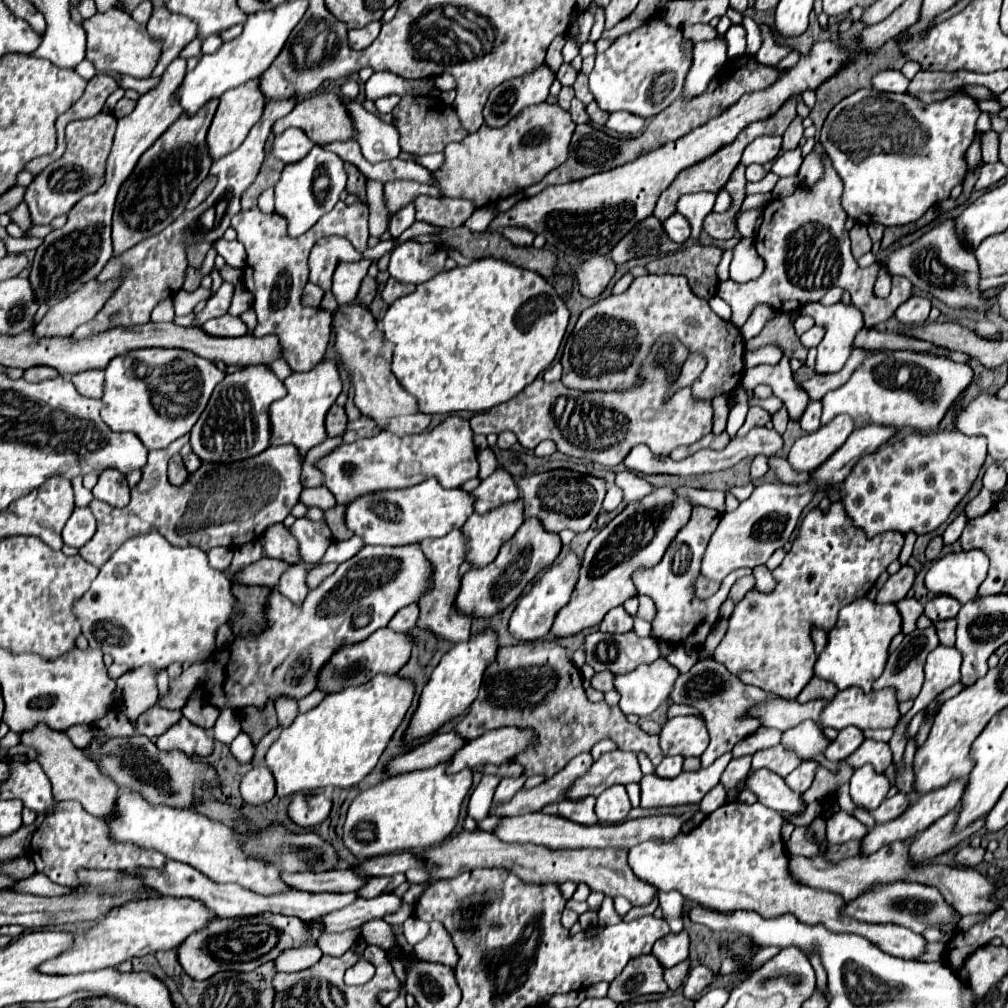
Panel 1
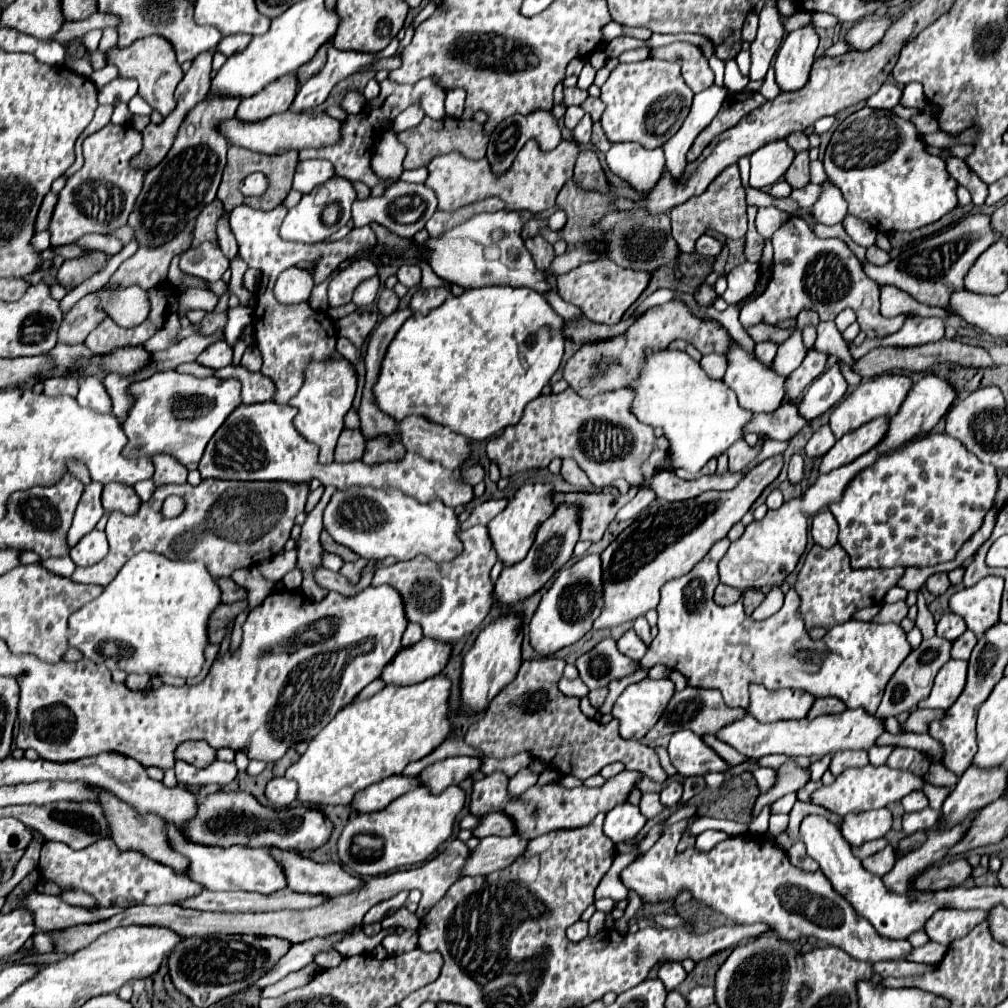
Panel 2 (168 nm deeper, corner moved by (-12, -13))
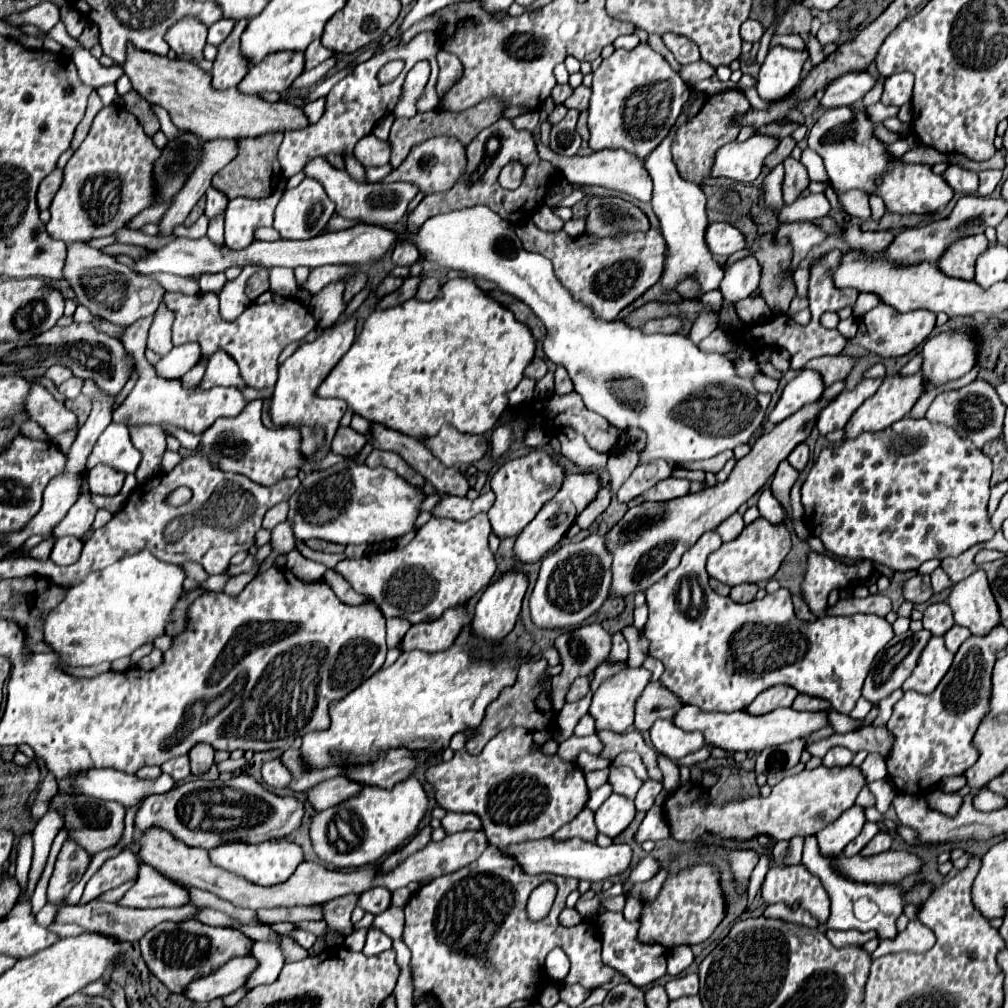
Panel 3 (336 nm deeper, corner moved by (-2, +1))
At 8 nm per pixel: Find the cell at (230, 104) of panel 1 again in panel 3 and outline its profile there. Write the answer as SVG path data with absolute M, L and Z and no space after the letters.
M273 52L259 64L253 64L237 86L241 92L283 92L305 68L305 52Z

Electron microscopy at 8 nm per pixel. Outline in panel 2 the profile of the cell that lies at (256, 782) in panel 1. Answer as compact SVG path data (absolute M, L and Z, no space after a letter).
M273 778L265 788L265 798L271 808L287 808L295 802L297 786L287 778Z

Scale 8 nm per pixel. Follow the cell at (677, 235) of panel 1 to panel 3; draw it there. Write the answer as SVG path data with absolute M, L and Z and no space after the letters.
M723 222L709 224L709 228L705 232L705 240L713 254L725 256L725 258L729 258L731 254L745 248L745 236L735 226L723 224Z

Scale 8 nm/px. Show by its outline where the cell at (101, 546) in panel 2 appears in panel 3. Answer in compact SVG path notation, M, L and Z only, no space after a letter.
M63 536L63 538L55 540L49 558L59 566L69 566L69 564L75 564L79 560L81 548L83 548L83 544L81 544L79 538Z

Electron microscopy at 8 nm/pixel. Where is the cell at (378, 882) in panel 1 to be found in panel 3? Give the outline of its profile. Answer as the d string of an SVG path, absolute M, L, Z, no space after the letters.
M371 888L369 892L361 894L359 896L359 902L357 902L365 912L371 912L371 914L381 914L389 908L391 904L391 892L387 888Z

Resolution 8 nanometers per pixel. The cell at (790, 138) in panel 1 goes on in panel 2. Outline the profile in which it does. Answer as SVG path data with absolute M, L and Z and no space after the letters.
M803 150L795 156L793 164L785 172L785 180L791 184L791 188L801 188L809 182L809 150Z

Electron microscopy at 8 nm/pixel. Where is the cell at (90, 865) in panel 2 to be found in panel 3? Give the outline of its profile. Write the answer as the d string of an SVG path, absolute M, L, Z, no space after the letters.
M121 850L115 858L109 858L95 874L93 878L87 882L83 898L79 900L79 904L87 904L95 898L99 898L101 894L105 894L107 890L113 890L129 880L137 878L137 856L129 850Z

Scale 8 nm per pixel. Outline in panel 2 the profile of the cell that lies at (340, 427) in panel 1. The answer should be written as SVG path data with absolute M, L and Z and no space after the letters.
M345 428L339 436L337 448L335 448L335 462L353 462L359 460L365 452L365 438L361 430L349 430Z

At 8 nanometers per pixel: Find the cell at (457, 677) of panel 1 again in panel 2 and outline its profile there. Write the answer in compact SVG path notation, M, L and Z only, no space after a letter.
M501 616L481 630L473 648L463 658L461 672L461 712L477 714L483 712L489 702L517 676L521 666L521 620L517 616Z

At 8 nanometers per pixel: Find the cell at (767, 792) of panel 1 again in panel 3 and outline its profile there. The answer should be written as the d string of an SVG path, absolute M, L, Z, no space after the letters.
M807 836L805 838L805 848L803 848L803 864L807 866L807 870L815 876L819 876L819 880L825 884L825 890L829 892L831 898L831 916L829 920L823 924L823 932L829 930L875 930L877 932L877 940L887 940L887 938L895 938L897 936L897 928L895 928L895 920L899 918L899 914L903 914L903 906L905 904L913 904L913 906L921 906L925 902L925 898L929 898L929 892L933 892L931 884L921 884L915 886L909 892L901 892L899 886L873 886L873 884L857 884L851 880L845 880L843 876L839 876L833 868L831 868L833 858L823 858L817 852L817 840L815 836Z

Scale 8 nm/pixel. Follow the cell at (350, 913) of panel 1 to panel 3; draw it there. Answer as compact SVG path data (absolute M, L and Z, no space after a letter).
M249 956L233 958L213 974L197 978L191 984L187 984L183 996L191 1002L209 1002L215 998L225 998L227 994L241 988L241 984L245 984L247 974L253 972L255 966L257 962Z

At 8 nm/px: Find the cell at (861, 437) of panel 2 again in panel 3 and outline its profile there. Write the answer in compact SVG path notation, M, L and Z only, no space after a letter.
M913 374L913 376L887 376L883 380L883 384L879 386L879 390L861 404L861 408L857 408L857 412L851 416L849 424L845 426L845 436L853 438L859 436L861 432L877 432L883 428L889 428L893 422L901 420L903 416L909 414L909 410L915 406L915 402L927 392L927 382L921 380L921 374Z

